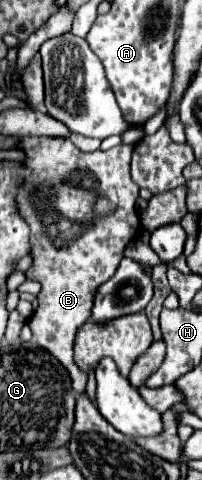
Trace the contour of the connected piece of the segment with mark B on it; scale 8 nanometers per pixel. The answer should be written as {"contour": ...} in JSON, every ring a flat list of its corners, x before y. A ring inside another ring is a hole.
{"contour":[[22,138,20,148,28,154,26,166,32,168,32,174,28,176,24,188,18,192,18,208,22,212,22,218,30,224,30,244,32,244,32,258,34,264,26,270,28,280,36,280,42,284,42,292,38,294,38,308,28,318,28,326,32,328,34,342,40,348,46,348,52,356,58,358,58,362,68,370,72,378,74,392,84,392,86,388,86,372,80,370,72,358,72,344,74,334,80,324,88,322,92,318,92,306,96,290,114,276,122,256,124,248,138,236,140,232,140,216,136,210,138,200,138,186,130,178,130,156,132,146,116,146,108,152,94,150,94,152,82,152,78,150,68,138],[108,188,116,188,116,212,108,218,96,218,94,216,94,200,100,196,106,196]]}

